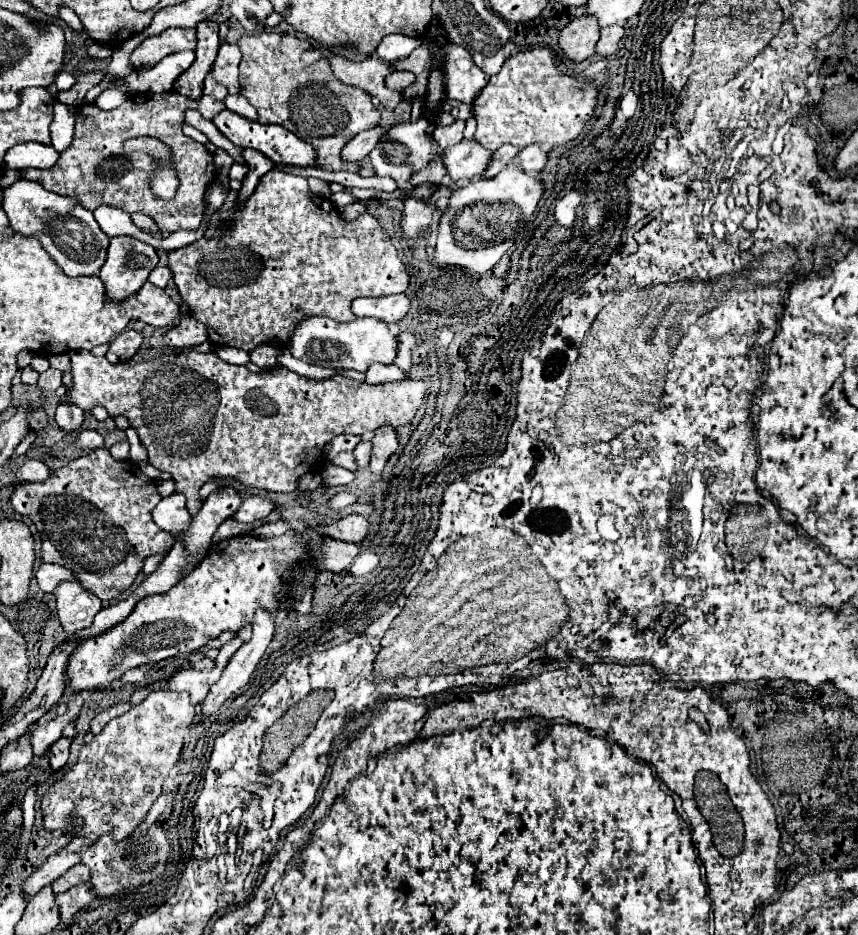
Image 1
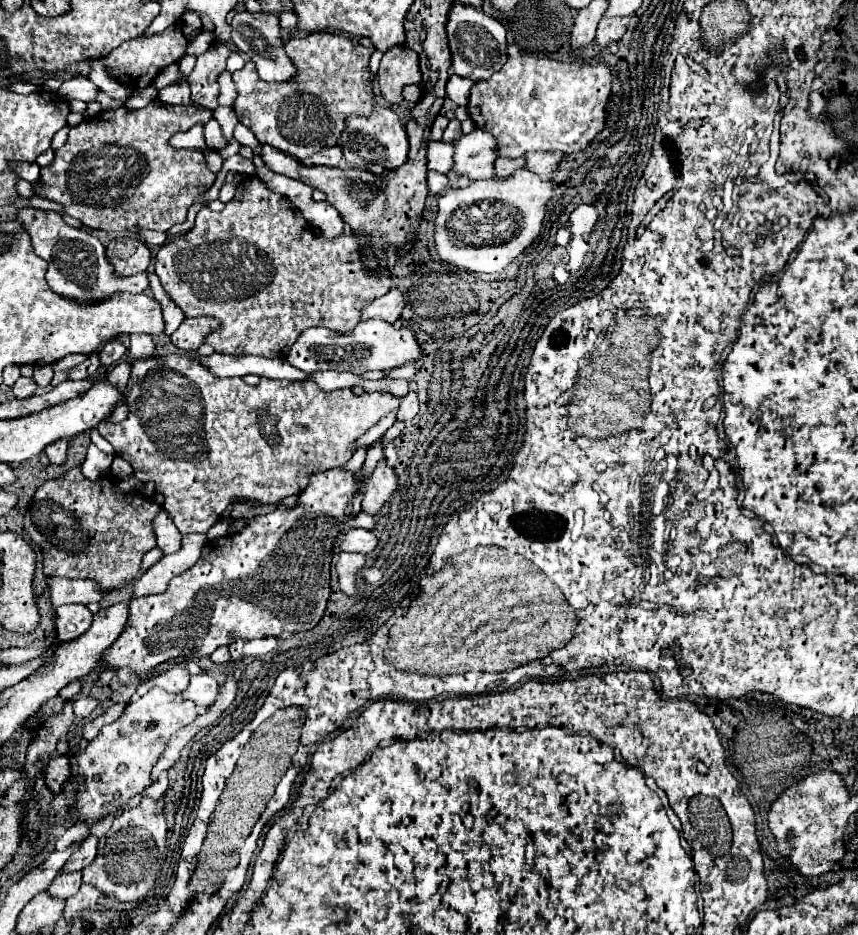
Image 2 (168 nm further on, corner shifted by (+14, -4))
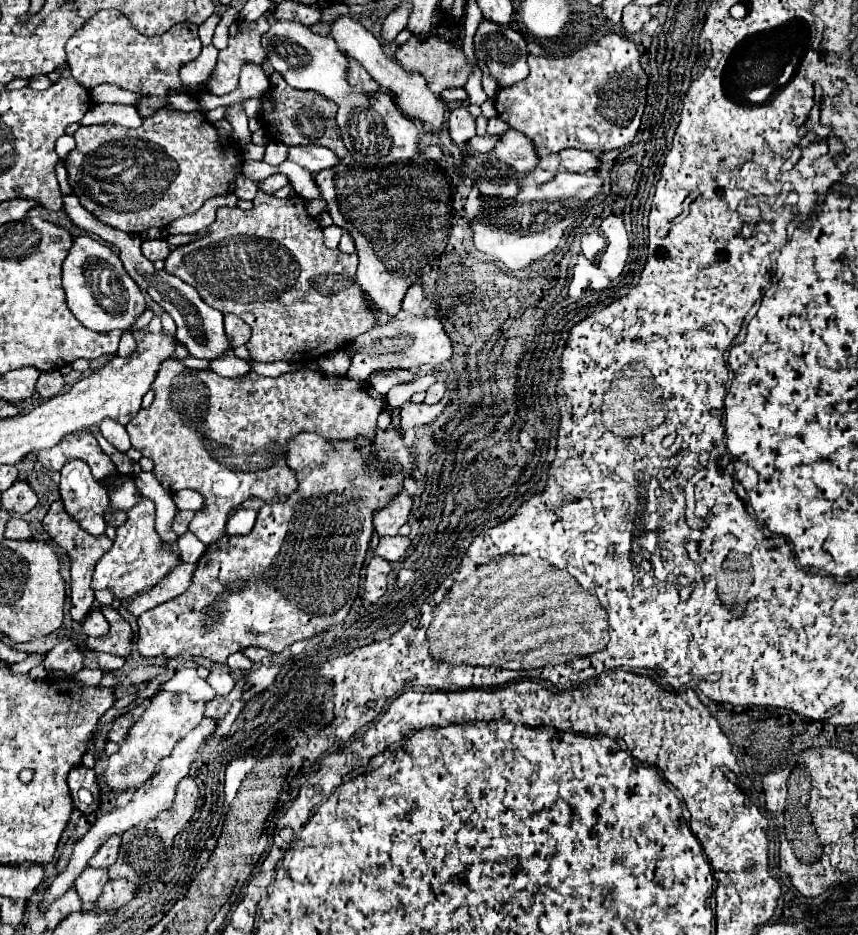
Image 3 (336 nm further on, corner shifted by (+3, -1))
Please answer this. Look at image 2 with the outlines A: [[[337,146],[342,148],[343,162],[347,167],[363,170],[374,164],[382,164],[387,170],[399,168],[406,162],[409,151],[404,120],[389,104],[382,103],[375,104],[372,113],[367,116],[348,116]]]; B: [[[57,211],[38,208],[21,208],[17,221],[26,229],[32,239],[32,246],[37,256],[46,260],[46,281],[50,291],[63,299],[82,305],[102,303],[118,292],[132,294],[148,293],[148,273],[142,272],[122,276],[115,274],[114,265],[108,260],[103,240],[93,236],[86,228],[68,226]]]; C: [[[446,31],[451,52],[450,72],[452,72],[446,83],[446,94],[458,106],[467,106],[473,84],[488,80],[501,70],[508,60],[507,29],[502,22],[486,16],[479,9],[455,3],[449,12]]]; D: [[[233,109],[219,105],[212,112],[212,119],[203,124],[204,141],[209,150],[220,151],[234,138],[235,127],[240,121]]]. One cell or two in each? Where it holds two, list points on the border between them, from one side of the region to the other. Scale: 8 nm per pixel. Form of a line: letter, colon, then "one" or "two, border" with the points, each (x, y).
A: one
B: one
C: two, border (452, 74), (455, 73), (458, 76), (475, 82)
D: two, border (212, 116), (219, 125), (222, 135), (227, 142)

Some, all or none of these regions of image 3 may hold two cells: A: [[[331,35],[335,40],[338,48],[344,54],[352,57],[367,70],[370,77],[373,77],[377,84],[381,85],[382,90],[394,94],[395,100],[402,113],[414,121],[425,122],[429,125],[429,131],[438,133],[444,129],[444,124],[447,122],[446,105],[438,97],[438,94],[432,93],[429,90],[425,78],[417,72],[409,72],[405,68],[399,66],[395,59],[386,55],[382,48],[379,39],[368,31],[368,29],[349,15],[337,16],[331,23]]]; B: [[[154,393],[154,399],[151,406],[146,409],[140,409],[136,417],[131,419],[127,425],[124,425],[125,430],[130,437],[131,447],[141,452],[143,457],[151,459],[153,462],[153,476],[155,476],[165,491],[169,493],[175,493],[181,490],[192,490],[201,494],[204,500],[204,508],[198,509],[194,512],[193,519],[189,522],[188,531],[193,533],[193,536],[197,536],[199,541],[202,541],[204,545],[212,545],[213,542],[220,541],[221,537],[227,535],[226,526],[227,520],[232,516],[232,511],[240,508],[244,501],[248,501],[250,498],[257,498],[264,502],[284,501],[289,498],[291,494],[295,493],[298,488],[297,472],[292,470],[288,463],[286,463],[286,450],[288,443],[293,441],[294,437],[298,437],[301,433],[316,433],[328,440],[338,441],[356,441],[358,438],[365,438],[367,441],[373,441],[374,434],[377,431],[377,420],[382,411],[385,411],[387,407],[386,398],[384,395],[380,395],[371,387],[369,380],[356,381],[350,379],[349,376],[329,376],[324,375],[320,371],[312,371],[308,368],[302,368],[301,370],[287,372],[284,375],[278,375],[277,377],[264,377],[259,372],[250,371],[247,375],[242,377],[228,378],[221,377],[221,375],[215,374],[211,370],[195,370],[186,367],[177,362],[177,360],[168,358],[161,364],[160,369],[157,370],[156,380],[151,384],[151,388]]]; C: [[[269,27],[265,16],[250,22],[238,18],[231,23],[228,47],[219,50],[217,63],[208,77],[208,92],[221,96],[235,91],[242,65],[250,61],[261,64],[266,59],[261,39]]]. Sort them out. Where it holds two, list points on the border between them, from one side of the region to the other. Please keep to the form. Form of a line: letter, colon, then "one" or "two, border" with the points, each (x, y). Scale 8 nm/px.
A: one
B: one
C: one

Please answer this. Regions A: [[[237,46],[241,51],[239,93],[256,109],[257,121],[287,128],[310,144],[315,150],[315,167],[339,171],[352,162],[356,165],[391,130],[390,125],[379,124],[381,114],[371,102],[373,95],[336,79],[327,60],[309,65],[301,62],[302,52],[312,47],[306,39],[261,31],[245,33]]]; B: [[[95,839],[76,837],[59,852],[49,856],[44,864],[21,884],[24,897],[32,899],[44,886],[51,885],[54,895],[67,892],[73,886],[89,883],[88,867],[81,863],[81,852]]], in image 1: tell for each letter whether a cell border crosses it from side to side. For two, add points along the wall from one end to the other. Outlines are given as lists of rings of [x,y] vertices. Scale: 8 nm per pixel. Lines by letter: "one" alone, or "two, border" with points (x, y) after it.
A: two, border (379, 124), (373, 128), (360, 131), (342, 149), (340, 155), (348, 164)
B: two, border (80, 863), (73, 864), (66, 869), (51, 884)

